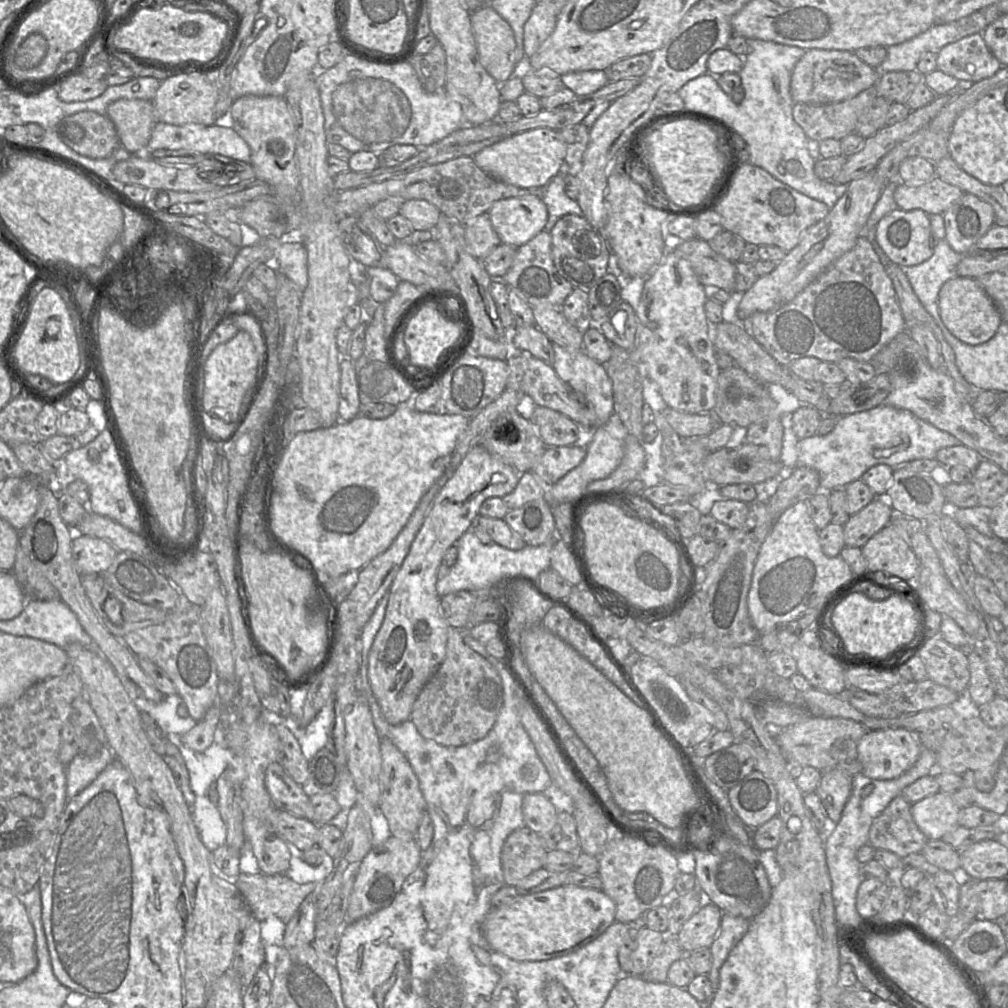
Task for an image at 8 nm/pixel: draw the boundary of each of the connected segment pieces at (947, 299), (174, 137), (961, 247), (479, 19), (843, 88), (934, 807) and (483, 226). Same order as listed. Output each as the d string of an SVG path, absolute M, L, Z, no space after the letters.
M956 277L947 281L938 297L940 317L949 332L969 345L980 345L989 341L1002 323L1000 312L976 279Z
M157 122L153 127L148 144L138 150L135 155L141 159L150 159L155 150L180 150L197 151L202 154L220 154L238 161L250 163L251 150L246 141L238 135L233 128L217 125L203 125L188 123L185 125L173 125L165 122Z
M964 193L942 215L946 241L961 255L971 253L978 240L995 224L992 206L970 193Z
M491 5L471 11L470 21L481 64L499 84L506 82L517 73L511 26Z
M808 49L793 68L790 92L794 103L829 104L855 97L876 85L880 73L852 51Z
M940 791L911 805L912 817L928 840L941 840L959 826L959 812L954 800Z
M488 213L481 214L463 225L465 227L466 251L473 257L482 259L501 244Z

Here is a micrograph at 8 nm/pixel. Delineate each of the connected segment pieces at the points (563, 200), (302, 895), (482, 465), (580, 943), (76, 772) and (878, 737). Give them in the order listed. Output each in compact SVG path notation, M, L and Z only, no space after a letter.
M564 161L559 173L541 190L541 199L548 211L544 231L548 233L550 233L556 222L564 215L583 216L578 202L569 198L564 191L564 177L568 174L568 169L569 166Z
M262 872L255 875L240 873L236 881L238 890L257 920L263 922L267 918L275 916L285 924L290 921L304 899L313 893L319 884L317 882L299 884L290 879L285 873L267 875Z
M482 444L474 446L463 458L453 475L433 500L422 527L417 533L408 555L390 586L390 598L384 621L378 631L368 657L368 678L371 690L388 723L398 725L411 719L412 708L419 693L430 680L446 656L450 626L447 623L436 590L437 571L446 551L471 529L480 515L482 503L491 497L503 498L517 487L520 478L511 465L491 455Z
M561 885L535 894L519 895L511 903L492 908L482 931L489 946L516 961L542 961L566 956L584 947L615 922L616 905L602 890Z
M108 745L104 746L94 756L78 753L66 767L67 801L90 785L114 760L115 755Z
M904 728L871 730L857 744L858 759L866 777L876 780L894 779L909 770L918 760L921 744L917 736Z

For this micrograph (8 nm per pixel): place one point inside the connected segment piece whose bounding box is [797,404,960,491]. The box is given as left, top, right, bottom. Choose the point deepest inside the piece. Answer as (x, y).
(859, 441)

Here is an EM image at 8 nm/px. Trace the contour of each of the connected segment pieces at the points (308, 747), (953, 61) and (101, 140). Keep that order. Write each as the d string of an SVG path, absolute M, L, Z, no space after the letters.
M333 700L327 701L305 728L297 729L297 739L301 751L308 761L327 744L329 729L334 718Z
M975 33L947 44L938 52L937 69L955 77L963 85L972 85L996 74L1002 67L999 60L987 47L983 35Z
M81 111L64 117L56 126L59 139L76 153L92 158L109 157L120 145L114 123L106 115Z

